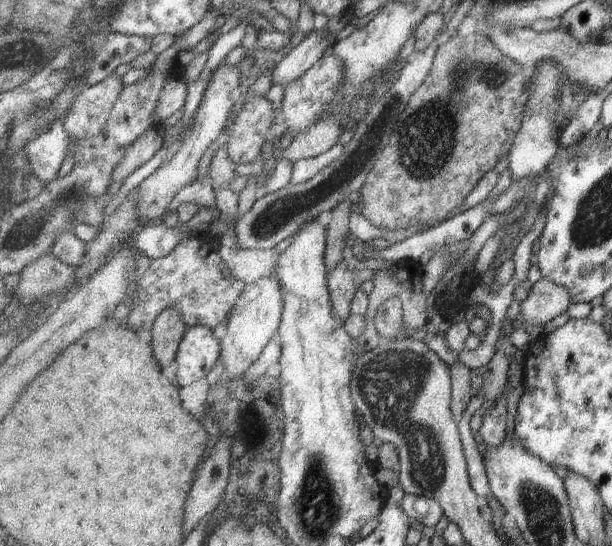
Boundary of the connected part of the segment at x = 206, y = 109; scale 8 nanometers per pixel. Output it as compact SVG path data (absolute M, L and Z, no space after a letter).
M236 68L228 70L224 76L220 76L214 84L210 84L208 88L208 102L202 103L197 110L194 124L190 134L184 138L182 146L179 146L174 156L163 164L152 176L149 176L139 186L136 192L137 199L137 218L143 224L149 224L161 221L162 217L166 214L164 210L172 204L174 196L188 184L196 182L198 178L198 164L202 160L202 156L206 154L206 150L210 148L210 144L218 137L224 137L226 126L229 123L230 112L234 104L230 101L230 90L236 88L240 84L240 73Z

